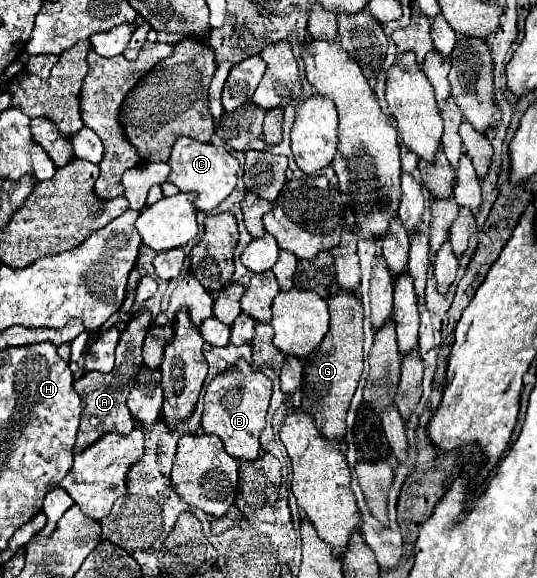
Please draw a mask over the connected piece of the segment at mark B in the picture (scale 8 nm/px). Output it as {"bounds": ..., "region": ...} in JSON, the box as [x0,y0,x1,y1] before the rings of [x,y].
{"bounds":[202,358,272,460],"region":[[[244,358],[218,374],[206,388],[202,428],[206,434],[216,434],[224,442],[226,452],[236,460],[254,460],[260,454],[258,436],[264,428],[268,402],[272,396],[272,380],[254,370]]]}

